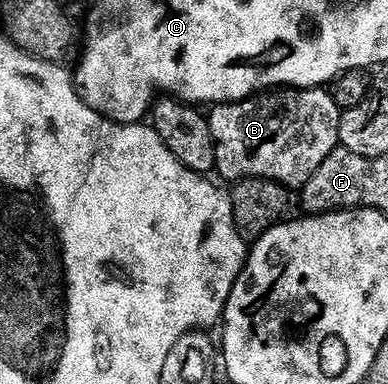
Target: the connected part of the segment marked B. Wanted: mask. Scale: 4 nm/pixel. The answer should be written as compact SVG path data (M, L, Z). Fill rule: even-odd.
M272 89L267 93L257 93L251 99L239 99L236 103L222 103L213 106L211 111L212 115L207 116L207 121L212 130L212 140L216 146L214 171L215 174L220 174L224 179L232 179L231 181L239 181L245 177L269 179L275 183L281 183L283 187L299 189L306 185L306 181L310 181L310 177L314 177L314 173L318 173L318 165L322 165L322 161L326 161L326 157L330 157L330 153L334 153L336 148L340 146L340 116L342 112L338 109L338 105L334 105L331 94L324 89Z

